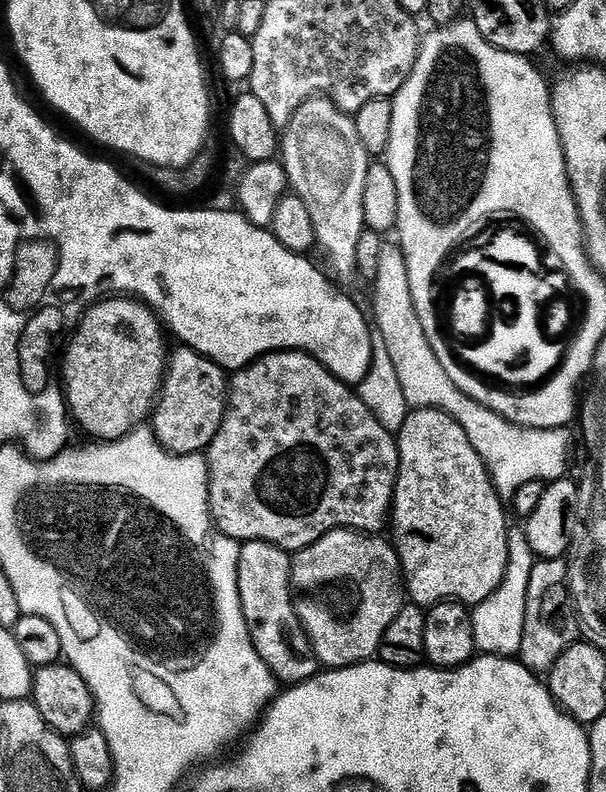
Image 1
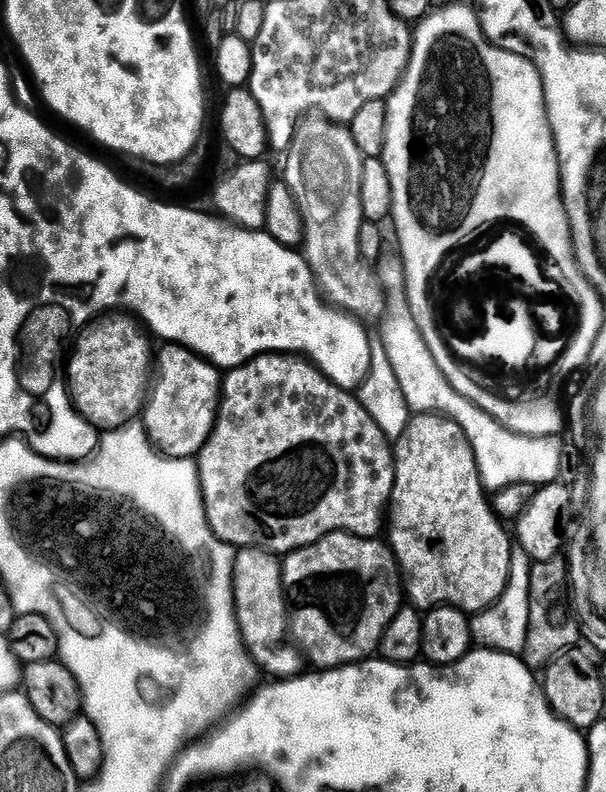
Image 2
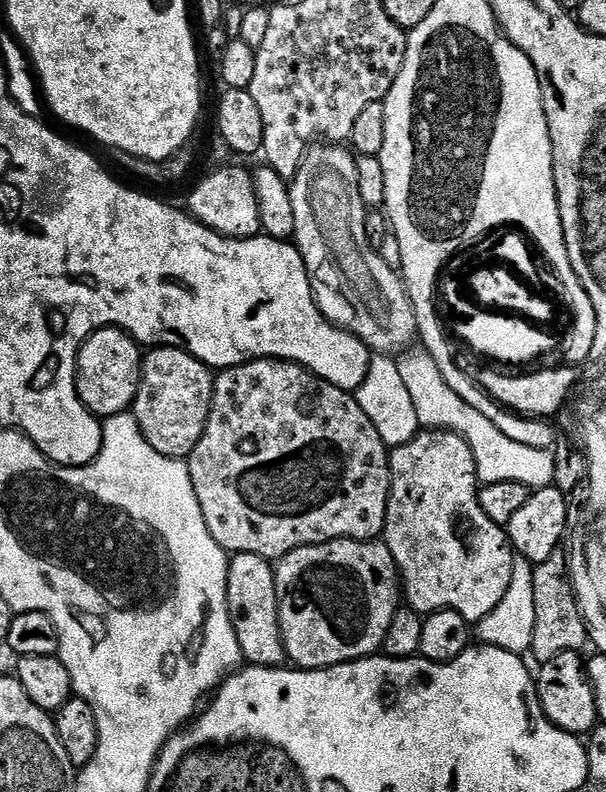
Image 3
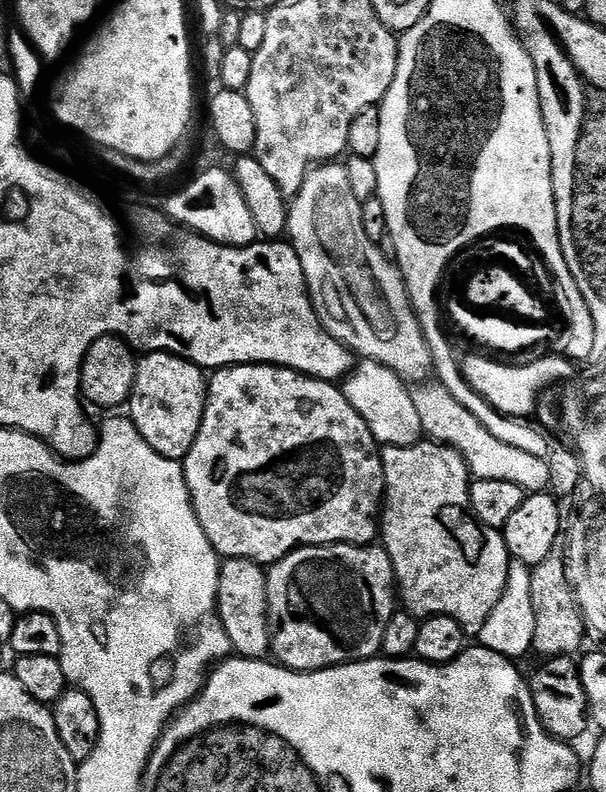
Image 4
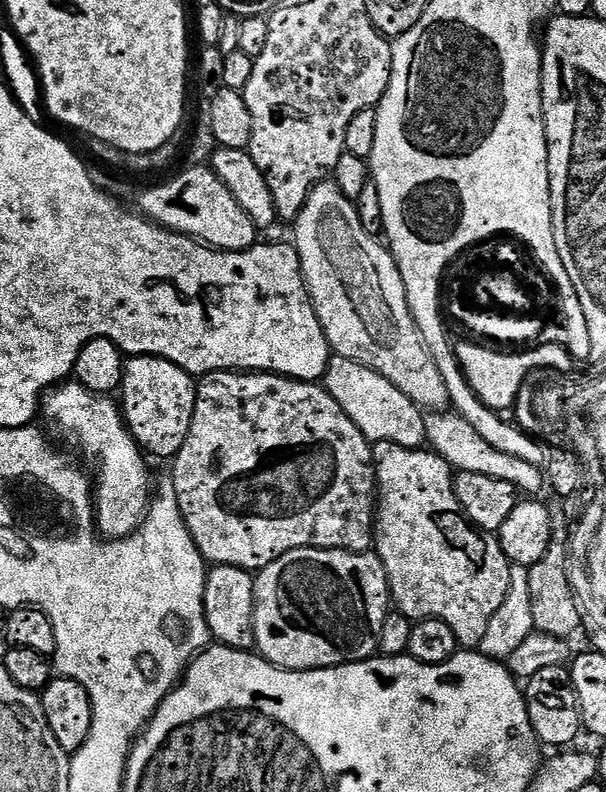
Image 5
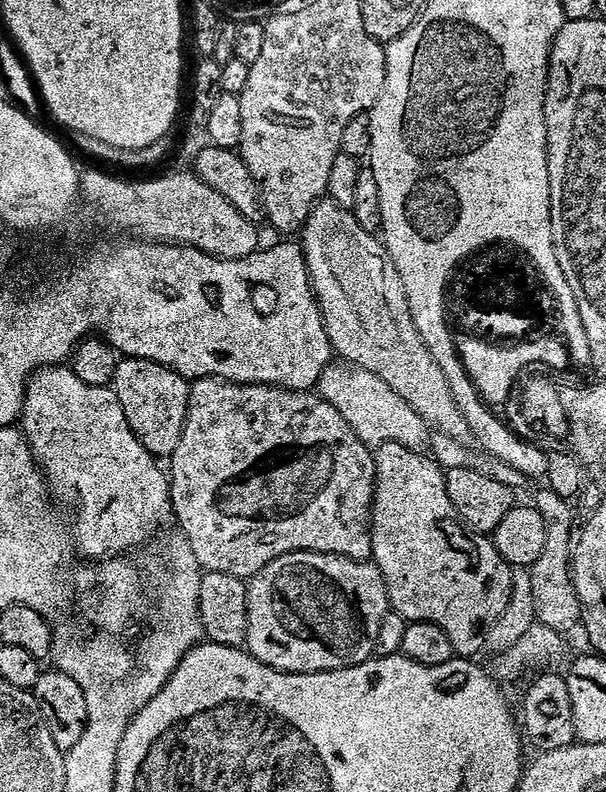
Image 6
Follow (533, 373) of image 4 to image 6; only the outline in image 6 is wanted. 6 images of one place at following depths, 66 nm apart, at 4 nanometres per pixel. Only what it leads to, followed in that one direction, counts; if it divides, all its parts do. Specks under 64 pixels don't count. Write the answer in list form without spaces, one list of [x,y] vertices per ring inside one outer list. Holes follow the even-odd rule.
[[[459,335],[456,340],[456,349],[460,356],[460,361],[462,361],[468,377],[471,378],[472,384],[475,386],[476,392],[479,393],[481,399],[490,406],[497,406],[496,404],[502,406],[507,403],[518,374],[526,366],[541,364],[543,366],[554,366],[555,369],[569,369],[570,353],[567,345],[557,337],[545,337],[536,340],[529,339],[519,343],[522,344],[520,346],[506,348],[490,344],[472,336],[460,337]]]

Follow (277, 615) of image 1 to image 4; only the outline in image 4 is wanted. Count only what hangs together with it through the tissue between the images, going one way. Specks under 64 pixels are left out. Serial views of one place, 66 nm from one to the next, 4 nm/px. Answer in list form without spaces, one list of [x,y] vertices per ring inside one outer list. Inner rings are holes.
[[[225,559],[220,565],[216,590],[216,615],[232,643],[232,652],[246,660],[259,660],[270,652],[268,635],[268,574],[252,560]]]

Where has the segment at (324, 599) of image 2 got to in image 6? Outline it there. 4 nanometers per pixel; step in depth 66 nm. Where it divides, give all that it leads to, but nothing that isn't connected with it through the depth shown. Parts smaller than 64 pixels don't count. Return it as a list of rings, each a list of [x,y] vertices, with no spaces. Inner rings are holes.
[[[291,552],[274,562],[270,562],[257,576],[251,577],[248,584],[248,639],[247,651],[258,662],[277,672],[289,674],[307,674],[309,672],[337,672],[343,668],[353,668],[373,659],[378,642],[378,626],[382,626],[382,618],[390,611],[388,587],[375,563],[367,560],[351,560],[345,556],[331,556],[325,552]]]

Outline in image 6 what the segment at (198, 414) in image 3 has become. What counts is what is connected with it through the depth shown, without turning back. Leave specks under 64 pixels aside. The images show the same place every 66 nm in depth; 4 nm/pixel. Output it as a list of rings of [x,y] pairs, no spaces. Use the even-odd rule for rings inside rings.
[[[124,358],[117,363],[114,381],[116,397],[118,402],[122,402],[130,430],[134,430],[138,442],[146,446],[151,456],[171,458],[178,450],[178,442],[182,442],[182,430],[186,426],[189,387],[189,381],[183,376],[153,360]]]

